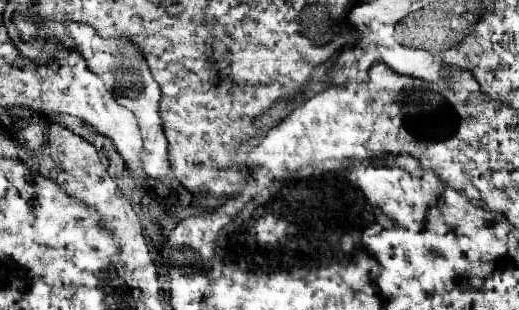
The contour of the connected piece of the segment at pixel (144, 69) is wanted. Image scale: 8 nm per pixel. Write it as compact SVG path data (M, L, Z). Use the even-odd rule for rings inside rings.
M47 21L43 25L43 31L45 31L45 27L47 27L47 37L53 35L53 37L61 39L67 47L81 51L81 55L87 59L91 71L101 75L107 81L107 87L113 93L115 101L119 105L127 107L135 115L139 129L141 129L141 137L143 137L141 159L143 159L145 173L153 179L173 179L173 171L171 171L171 165L167 159L167 139L163 133L163 121L159 117L161 89L155 83L139 45L133 41L127 41L127 39L101 39L95 33L95 29L91 29L91 25L83 25L83 23L75 23L75 21L65 21L65 23ZM129 57L135 57L141 65L135 65L133 59L129 59Z

